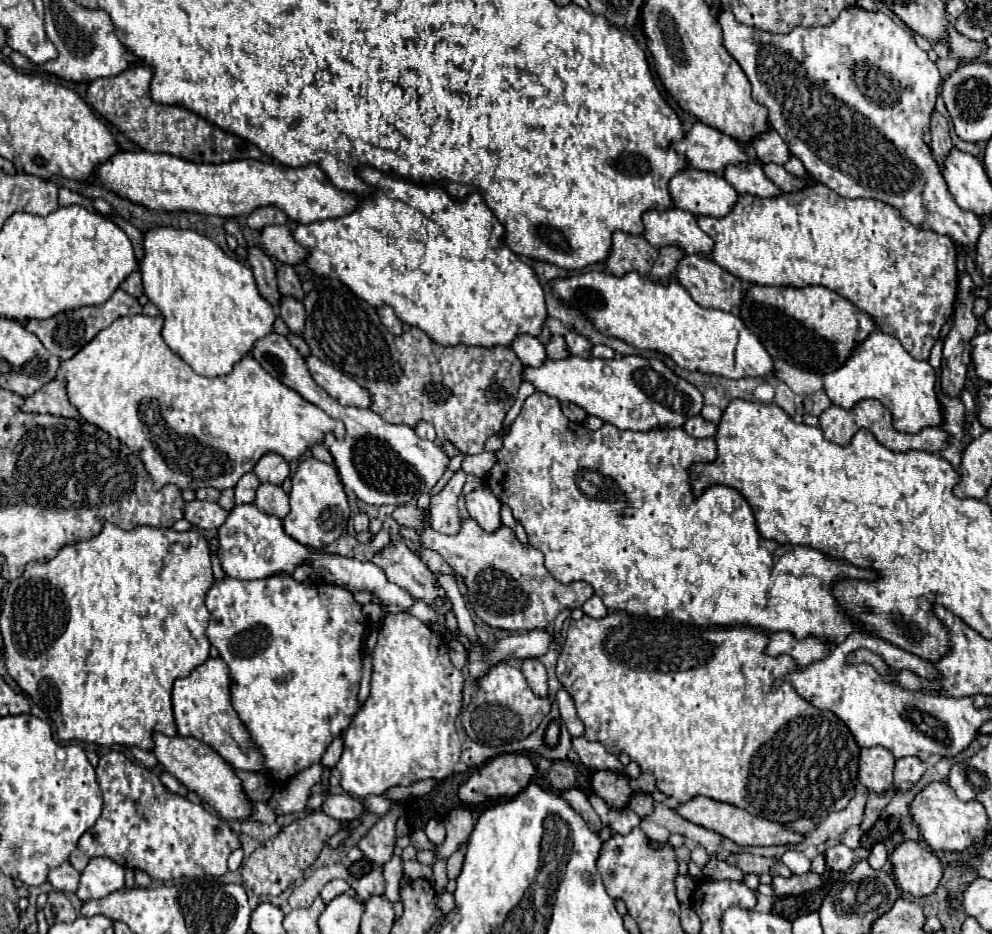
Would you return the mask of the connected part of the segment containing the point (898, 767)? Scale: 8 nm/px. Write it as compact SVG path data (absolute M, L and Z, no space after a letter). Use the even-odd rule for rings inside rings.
M909 756L905 760L897 760L897 764L895 764L895 782L893 782L895 790L897 792L911 790L921 780L925 770L927 770L925 764L921 760L913 758L913 756Z

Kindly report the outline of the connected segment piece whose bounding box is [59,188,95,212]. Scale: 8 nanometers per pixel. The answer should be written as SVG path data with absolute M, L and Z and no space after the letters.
M61 188L61 190L59 190L59 204L61 204L61 206L81 204L81 206L85 206L87 210L95 212L95 210L93 210L93 206L91 206L91 202L89 202L87 198L83 198L83 196L79 196L79 194L75 194L75 192L71 192L71 190L67 190L67 188Z

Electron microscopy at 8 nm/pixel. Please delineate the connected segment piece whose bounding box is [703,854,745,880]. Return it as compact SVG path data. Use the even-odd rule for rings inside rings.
M715 854L711 856L709 864L703 868L703 874L705 874L707 878L713 878L713 880L723 880L723 878L729 878L729 880L743 880L743 878L745 878L745 872L741 872L741 870L735 868L735 866L725 864L725 862L719 860Z

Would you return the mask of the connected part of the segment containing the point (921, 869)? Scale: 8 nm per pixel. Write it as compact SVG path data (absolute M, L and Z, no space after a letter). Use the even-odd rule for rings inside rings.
M919 840L903 842L889 860L893 864L899 890L913 896L931 894L937 888L945 868L943 862L929 848L923 848Z

